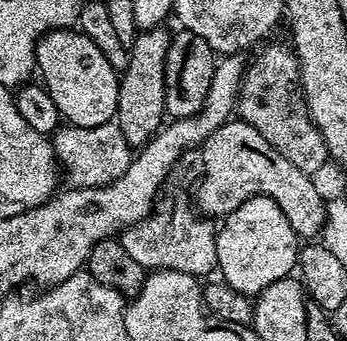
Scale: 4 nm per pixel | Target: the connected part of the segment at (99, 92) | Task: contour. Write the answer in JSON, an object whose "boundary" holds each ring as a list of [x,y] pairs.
{"boundary":[[[75,28],[51,29],[36,43],[36,69],[44,89],[54,99],[61,118],[78,127],[98,127],[115,118],[118,107],[118,70],[102,55],[98,43]]]}

